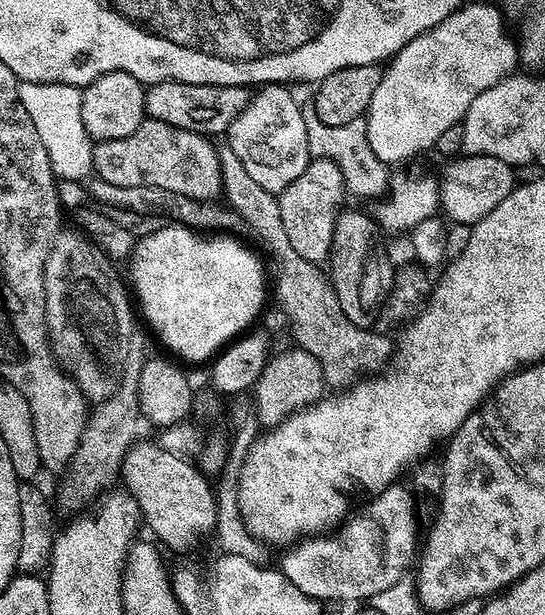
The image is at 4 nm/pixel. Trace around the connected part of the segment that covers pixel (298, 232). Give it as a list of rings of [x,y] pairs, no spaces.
[[[309,159],[308,166],[290,186],[279,193],[282,222],[286,225],[286,235],[290,238],[294,250],[302,254],[302,258],[316,263],[329,259],[332,251],[332,235],[336,225],[337,213],[332,212],[332,192],[328,183],[340,180],[340,167],[329,160]]]

